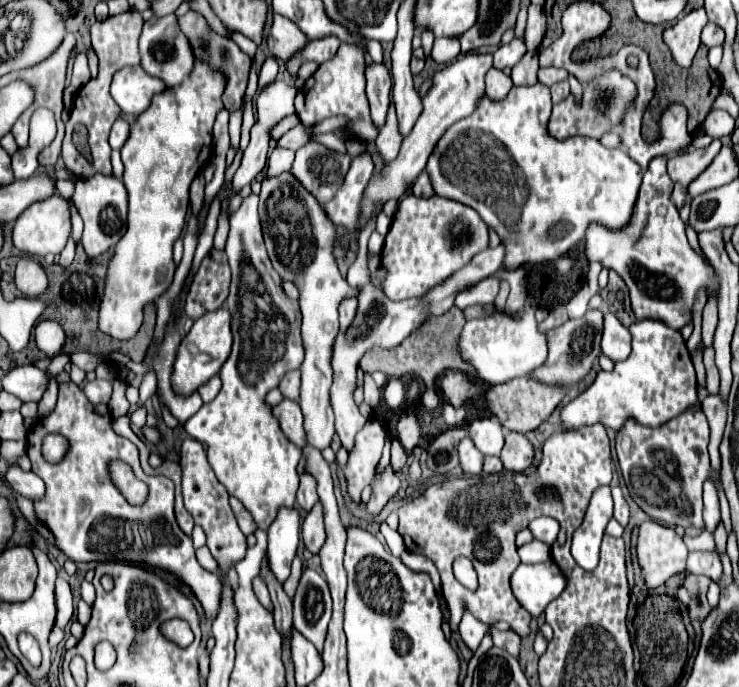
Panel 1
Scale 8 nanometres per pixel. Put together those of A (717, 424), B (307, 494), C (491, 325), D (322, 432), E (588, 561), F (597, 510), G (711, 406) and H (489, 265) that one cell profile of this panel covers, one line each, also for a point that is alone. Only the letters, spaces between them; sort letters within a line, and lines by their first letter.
A G
B
C
D
E F
H

